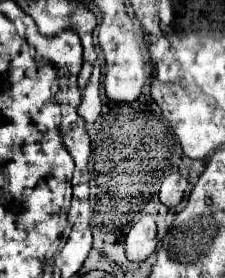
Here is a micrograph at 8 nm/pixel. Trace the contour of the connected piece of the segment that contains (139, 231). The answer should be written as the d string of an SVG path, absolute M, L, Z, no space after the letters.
M141 215L125 237L125 255L129 261L145 261L157 249L157 229L151 215Z

